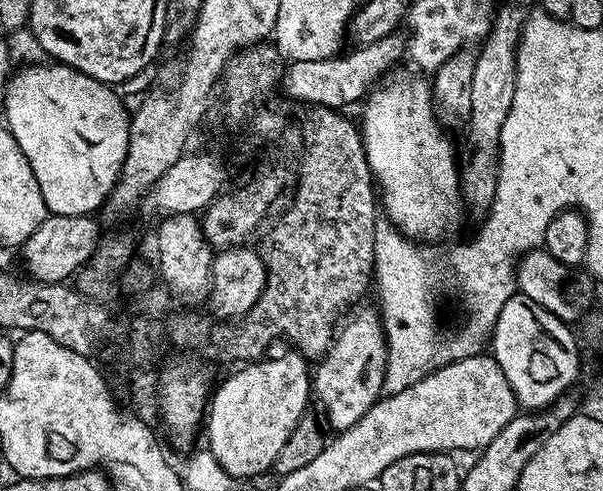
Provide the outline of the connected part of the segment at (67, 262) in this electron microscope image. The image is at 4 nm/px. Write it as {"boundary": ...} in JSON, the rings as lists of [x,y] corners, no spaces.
{"boundary":[[[51,213],[46,215],[42,225],[30,235],[20,249],[24,265],[31,274],[29,276],[39,283],[60,283],[75,276],[77,271],[91,259],[99,243],[100,233],[94,220],[95,218],[89,215],[54,215]]]}

